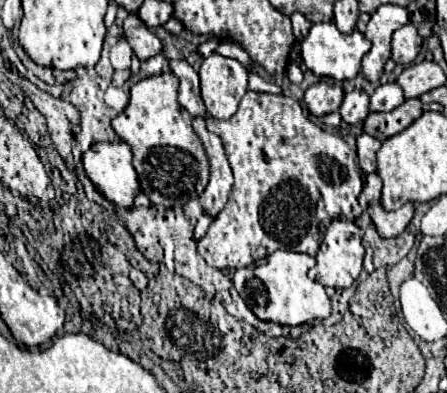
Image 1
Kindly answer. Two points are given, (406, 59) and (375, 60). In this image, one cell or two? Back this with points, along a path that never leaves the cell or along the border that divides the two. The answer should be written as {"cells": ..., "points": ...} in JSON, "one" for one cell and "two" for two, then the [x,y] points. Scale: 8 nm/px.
{"cells":"two","points":[[391,59],[392,37],[396,31],[399,31],[399,28],[402,28],[410,21]]}

